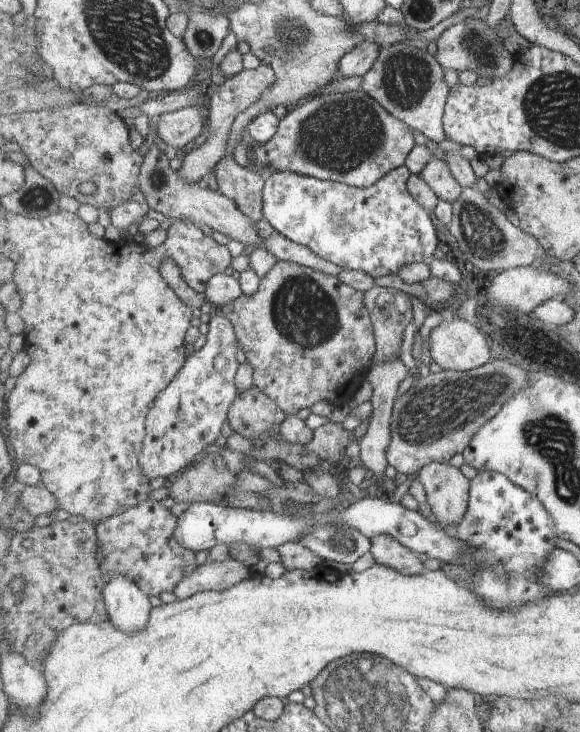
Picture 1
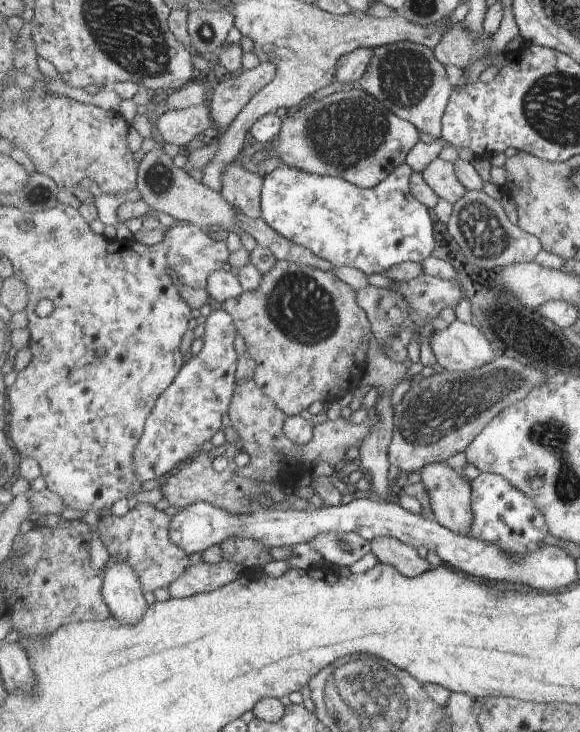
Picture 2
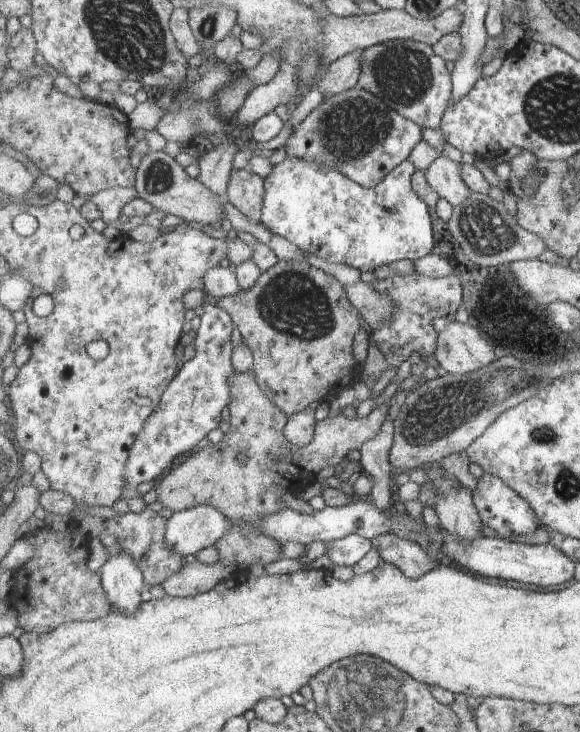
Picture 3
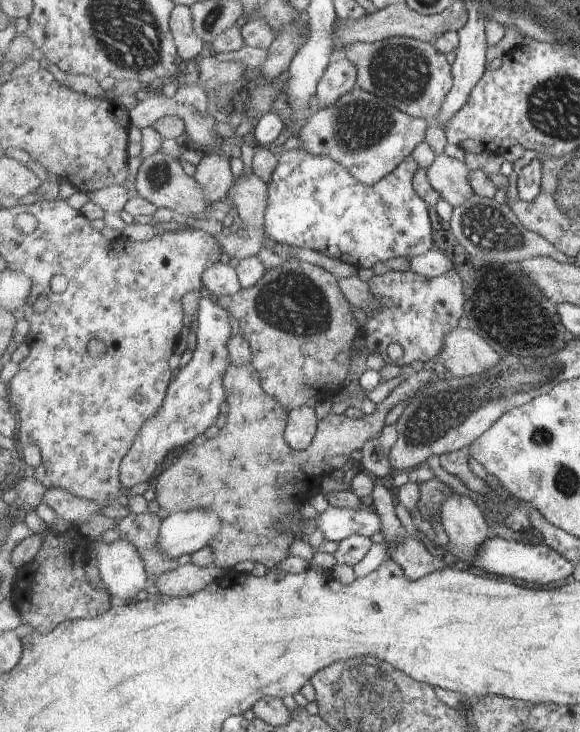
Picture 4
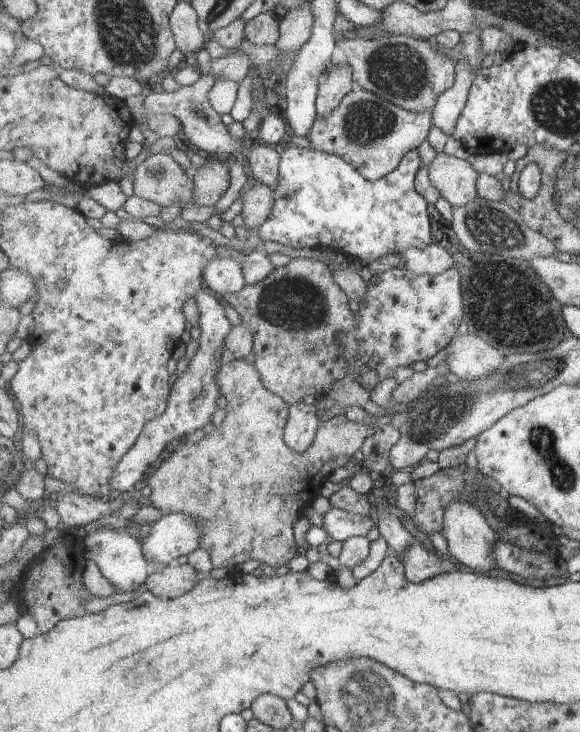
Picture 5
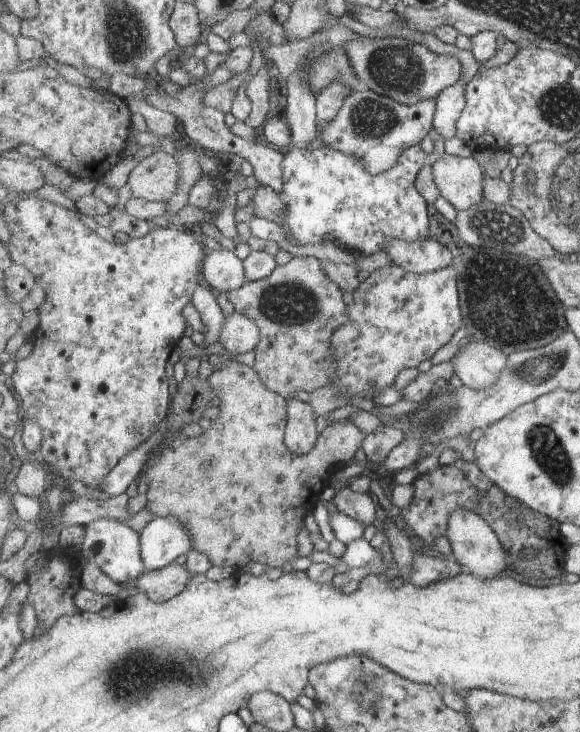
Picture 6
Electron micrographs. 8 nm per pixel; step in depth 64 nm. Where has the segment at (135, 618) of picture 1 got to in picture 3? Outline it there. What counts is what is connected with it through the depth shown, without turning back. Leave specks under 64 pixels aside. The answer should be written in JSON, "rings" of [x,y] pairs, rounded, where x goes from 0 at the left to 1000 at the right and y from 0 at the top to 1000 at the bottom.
{"rings":[[[188,751],[188,762],[181,766],[172,777],[176,788],[176,798],[183,806],[183,811],[195,827],[203,835],[210,835],[219,840],[236,837],[247,825],[243,820],[243,809],[252,805],[252,795],[248,792],[248,783],[238,773],[240,768],[226,760],[222,754],[205,753],[198,755]]]}

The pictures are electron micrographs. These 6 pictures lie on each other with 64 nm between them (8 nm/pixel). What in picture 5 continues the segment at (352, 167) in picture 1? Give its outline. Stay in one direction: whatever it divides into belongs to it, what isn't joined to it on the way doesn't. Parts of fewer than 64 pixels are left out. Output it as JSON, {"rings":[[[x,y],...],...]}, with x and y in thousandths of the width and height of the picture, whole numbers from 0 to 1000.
{"rings":[[[624,120],[595,130],[567,158],[548,156],[529,191],[538,204],[590,213],[598,224],[610,225],[612,232],[643,249],[678,235],[703,208],[719,205],[738,191],[747,158],[745,150],[705,153]]]}

